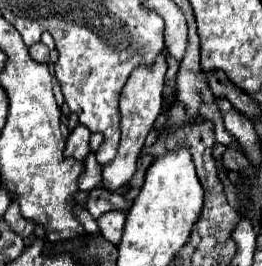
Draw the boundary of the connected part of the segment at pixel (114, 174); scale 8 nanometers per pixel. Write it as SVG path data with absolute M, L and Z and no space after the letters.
M158 55L152 65L138 65L130 73L130 77L128 77L124 89L122 89L122 97L120 97L120 113L122 113L120 149L118 149L116 159L110 165L102 167L104 187L110 189L110 191L124 187L136 171L136 159L138 159L138 155L144 147L144 139L150 133L150 129L154 127L154 121L156 121L156 117L160 115L160 109L162 109L162 91L164 91L164 85L166 85L166 69L168 69L166 57Z

